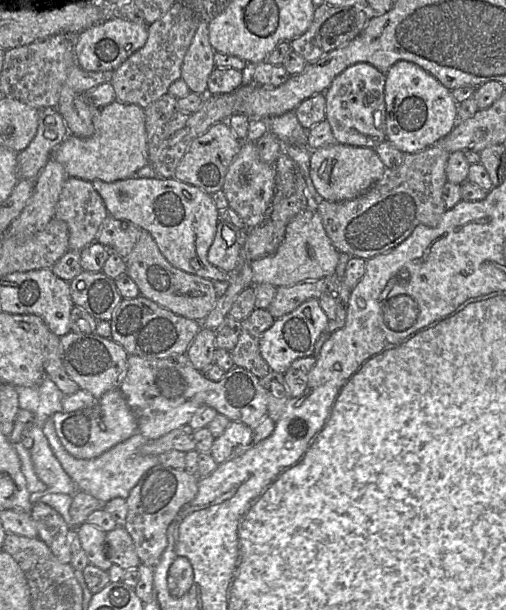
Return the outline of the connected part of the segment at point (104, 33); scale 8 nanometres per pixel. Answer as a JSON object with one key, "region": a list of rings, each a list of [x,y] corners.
{"region":[[[111,17],[76,36],[76,61],[86,71],[114,71],[130,55],[145,45],[148,39],[147,29],[148,25],[140,25],[122,17]]]}

